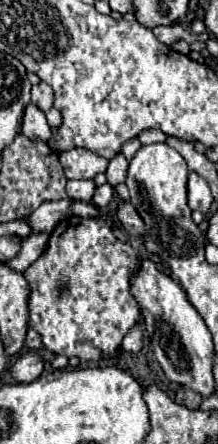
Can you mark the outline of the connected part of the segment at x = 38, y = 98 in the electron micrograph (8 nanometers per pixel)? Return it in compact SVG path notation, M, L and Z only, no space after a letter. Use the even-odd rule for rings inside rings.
M40 82L38 86L32 88L32 104L38 106L42 112L48 112L52 108L52 102L54 102L54 92L48 84Z

